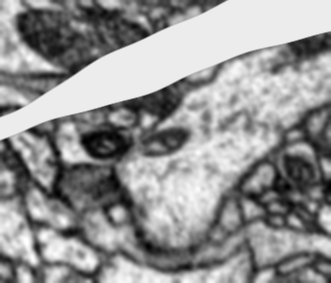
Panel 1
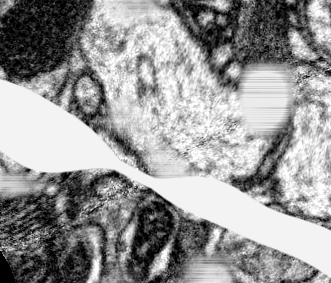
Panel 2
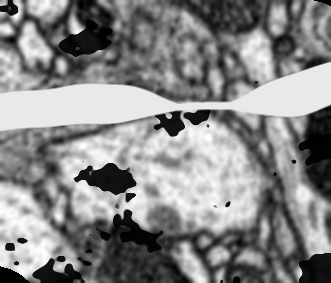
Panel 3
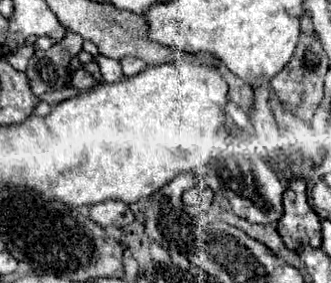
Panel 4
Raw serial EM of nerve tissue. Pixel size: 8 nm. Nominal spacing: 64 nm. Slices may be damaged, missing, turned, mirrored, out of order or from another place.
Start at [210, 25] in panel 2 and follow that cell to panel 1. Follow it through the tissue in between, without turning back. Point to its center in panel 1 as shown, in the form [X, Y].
[262, 176]

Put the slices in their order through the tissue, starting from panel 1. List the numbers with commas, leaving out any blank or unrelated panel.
1, 4, 2, 3

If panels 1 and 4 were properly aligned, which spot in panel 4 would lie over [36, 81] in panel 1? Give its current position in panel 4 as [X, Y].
[268, 237]

